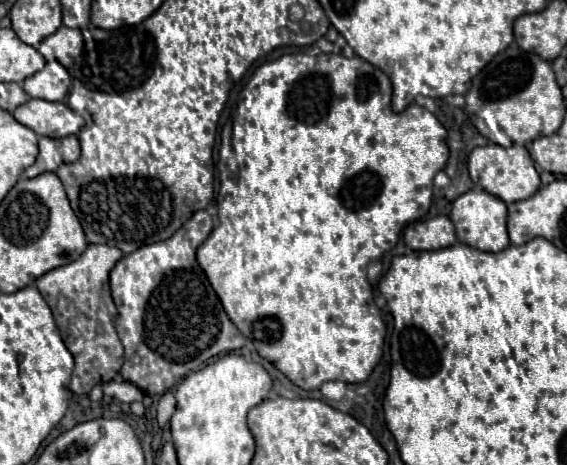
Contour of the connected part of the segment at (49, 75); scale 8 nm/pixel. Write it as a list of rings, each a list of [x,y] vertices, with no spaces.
[[[50,61],[42,71],[28,77],[22,87],[30,97],[44,101],[64,101],[70,89],[70,75],[58,61]]]

